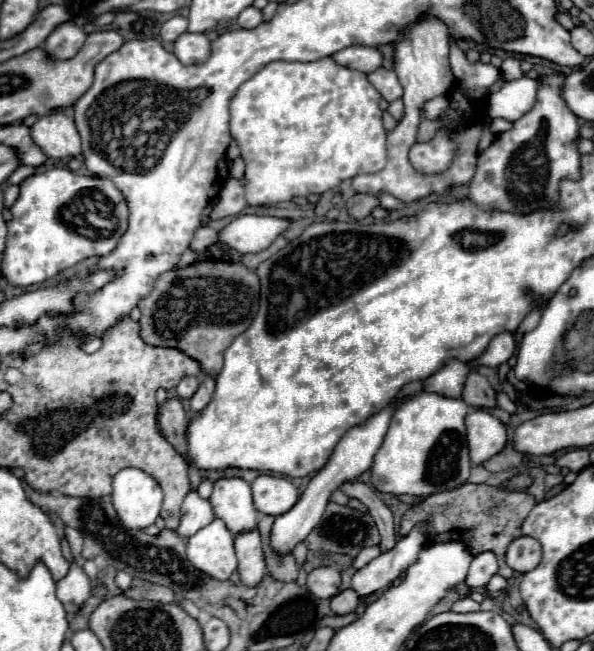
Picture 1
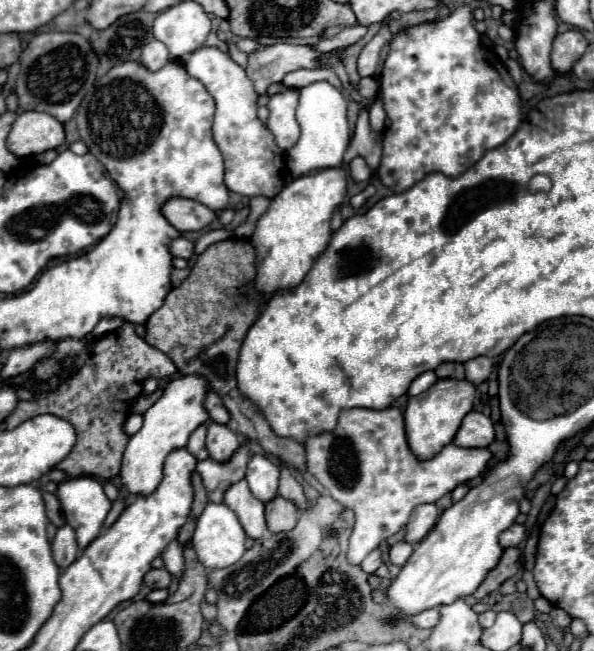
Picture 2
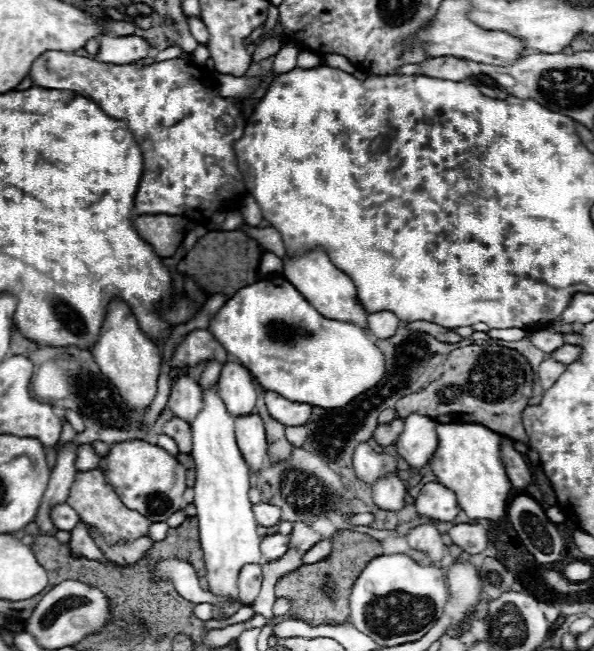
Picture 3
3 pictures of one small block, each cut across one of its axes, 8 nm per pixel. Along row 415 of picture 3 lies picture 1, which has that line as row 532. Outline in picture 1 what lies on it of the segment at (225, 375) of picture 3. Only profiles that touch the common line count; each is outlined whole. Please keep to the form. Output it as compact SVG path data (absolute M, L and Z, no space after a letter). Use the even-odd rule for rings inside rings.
M222 478L214 484L214 492L210 496L210 504L214 506L214 516L222 518L226 528L232 534L244 534L246 530L254 530L258 522L258 510L252 504L252 494L250 494L250 484L240 480L240 478Z

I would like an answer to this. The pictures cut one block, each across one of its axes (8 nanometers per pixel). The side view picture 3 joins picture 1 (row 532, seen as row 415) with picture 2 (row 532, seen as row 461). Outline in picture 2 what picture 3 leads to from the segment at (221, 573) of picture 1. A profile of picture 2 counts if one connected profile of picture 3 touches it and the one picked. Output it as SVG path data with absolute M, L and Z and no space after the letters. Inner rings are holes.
M208 504L204 508L204 512L198 516L196 530L192 536L192 546L198 554L198 560L208 570L226 568L226 566L232 566L234 562L238 562L242 558L242 554L246 552L244 542L246 542L246 534L242 530L236 514L226 504Z

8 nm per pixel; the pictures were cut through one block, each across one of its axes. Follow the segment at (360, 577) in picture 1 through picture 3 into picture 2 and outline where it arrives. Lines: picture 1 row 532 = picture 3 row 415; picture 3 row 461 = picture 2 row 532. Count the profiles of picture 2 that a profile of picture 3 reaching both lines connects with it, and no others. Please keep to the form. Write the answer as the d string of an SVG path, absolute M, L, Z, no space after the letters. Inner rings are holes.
M422 504L418 506L408 524L406 524L406 534L404 534L404 542L408 544L416 544L416 542L422 542L426 538L426 534L434 528L438 520L438 508L434 504Z

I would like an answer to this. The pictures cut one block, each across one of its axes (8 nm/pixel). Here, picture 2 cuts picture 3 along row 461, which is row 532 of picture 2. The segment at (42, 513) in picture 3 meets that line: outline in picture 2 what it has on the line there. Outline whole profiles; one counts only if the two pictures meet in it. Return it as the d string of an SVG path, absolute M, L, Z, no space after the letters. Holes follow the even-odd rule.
M70 526L58 528L54 540L52 540L52 558L58 568L66 570L76 558L78 558L78 542L76 534Z

